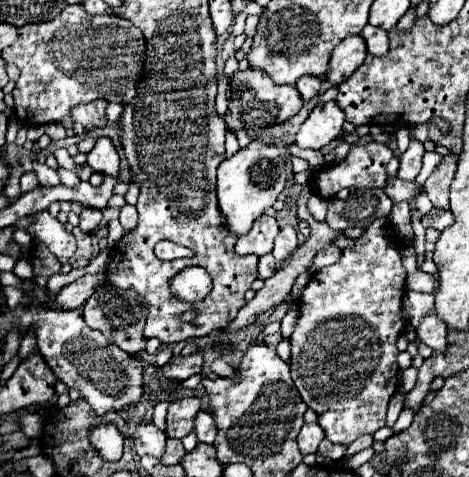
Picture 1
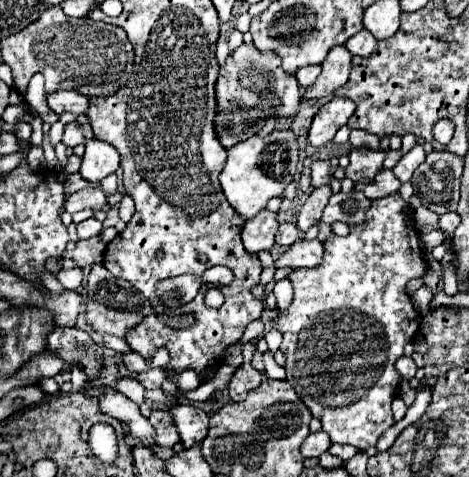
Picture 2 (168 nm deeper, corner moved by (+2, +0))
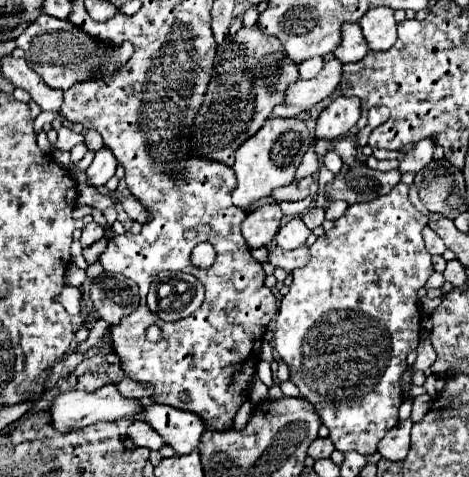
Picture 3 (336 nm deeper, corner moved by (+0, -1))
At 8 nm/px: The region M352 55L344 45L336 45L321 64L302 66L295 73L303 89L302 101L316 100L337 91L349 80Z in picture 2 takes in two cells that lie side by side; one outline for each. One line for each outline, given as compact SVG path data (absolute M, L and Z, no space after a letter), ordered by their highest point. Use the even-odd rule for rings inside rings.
M336 45L321 63L322 71L309 88L302 91L302 101L316 100L337 91L349 80L352 55L344 45Z
M321 64L302 66L302 68L297 69L297 72L294 76L297 78L298 84L301 89L304 90L309 88L309 86L313 84L313 81L317 80L321 71Z

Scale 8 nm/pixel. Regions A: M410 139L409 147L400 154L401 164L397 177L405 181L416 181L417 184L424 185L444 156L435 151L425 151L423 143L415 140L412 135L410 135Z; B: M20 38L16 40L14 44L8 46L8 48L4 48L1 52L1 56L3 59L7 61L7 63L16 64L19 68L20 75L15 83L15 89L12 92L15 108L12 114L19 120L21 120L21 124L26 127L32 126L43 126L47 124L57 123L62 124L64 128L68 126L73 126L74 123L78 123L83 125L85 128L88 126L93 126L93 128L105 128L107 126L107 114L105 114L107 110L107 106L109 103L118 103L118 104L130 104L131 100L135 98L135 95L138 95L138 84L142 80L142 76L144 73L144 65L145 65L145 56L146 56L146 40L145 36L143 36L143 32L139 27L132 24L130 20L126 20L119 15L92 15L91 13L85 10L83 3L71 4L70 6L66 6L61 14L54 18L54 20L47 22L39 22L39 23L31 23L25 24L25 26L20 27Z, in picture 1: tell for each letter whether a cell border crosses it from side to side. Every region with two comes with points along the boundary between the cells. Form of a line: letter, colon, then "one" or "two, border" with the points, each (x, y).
A: two, border (426, 151), (421, 158), (421, 166), (414, 178), (415, 180)
B: two, border (109, 102), (106, 99), (100, 98), (87, 103), (80, 103), (69, 112), (74, 122)

